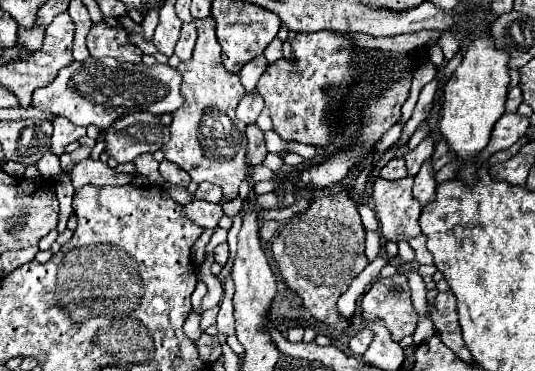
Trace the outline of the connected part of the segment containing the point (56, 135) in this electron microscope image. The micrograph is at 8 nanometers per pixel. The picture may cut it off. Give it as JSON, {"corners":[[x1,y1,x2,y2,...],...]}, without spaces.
{"corners":[[56,117,52,125,54,125,54,133,52,133,50,151,52,151,54,155,58,155,58,157,64,153,64,149,66,149,70,143,74,143,74,141,78,141,80,137,86,135,86,129,84,129,84,127,72,125,66,117]]}

